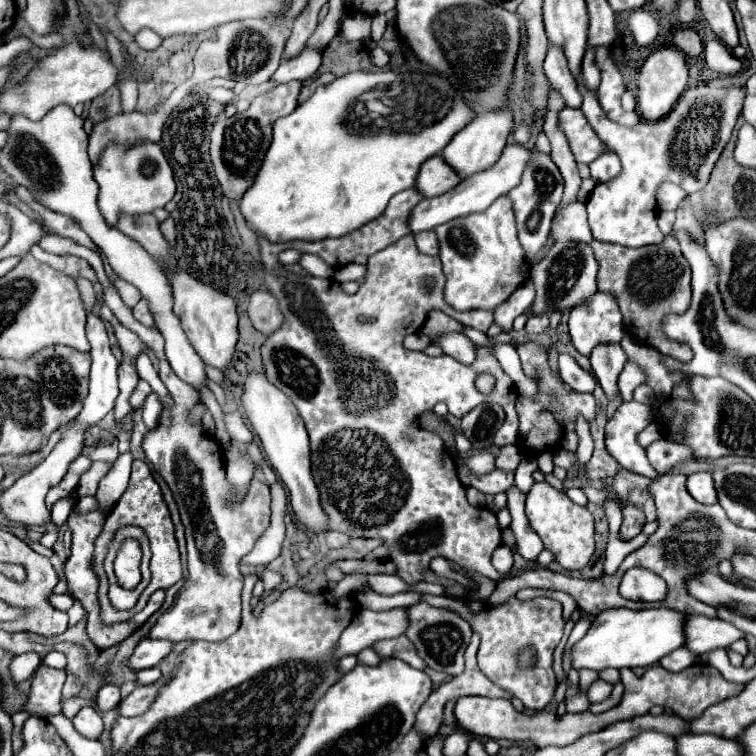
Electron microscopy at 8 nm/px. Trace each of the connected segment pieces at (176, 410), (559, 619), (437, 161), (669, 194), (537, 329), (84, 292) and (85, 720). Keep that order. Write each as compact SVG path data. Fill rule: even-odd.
M45 234L39 242L39 246L51 254L73 254L91 264L91 268L97 272L97 278L103 286L103 304L111 308L115 318L121 326L133 330L159 358L159 378L169 390L169 396L173 398L173 406L163 408L159 416L159 424L149 430L143 438L143 450L147 454L147 460L153 464L153 468L165 478L169 488L173 490L173 496L177 500L181 520L185 524L185 538L187 538L187 562L189 562L189 578L183 584L181 592L175 598L175 604L159 618L155 628L147 638L165 638L165 640L207 640L207 642L219 642L229 638L237 628L241 626L241 588L243 588L243 574L241 574L241 558L249 554L257 542L259 536L267 530L271 522L271 496L269 486L251 480L249 492L245 498L229 504L229 482L225 476L225 462L221 456L219 446L211 440L211 436L203 430L201 424L191 424L189 412L193 406L199 404L199 392L193 390L187 382L183 382L169 366L165 352L163 352L163 340L157 328L145 328L141 322L137 322L131 314L131 310L121 302L117 290L109 282L103 260L97 252L69 240L61 238L57 234Z
M427 594L423 602L429 602L433 606L447 606L463 612L463 616L473 624L473 630L481 636L479 646L479 668L481 672L501 688L513 692L515 698L519 698L525 708L529 710L543 710L557 690L557 678L553 672L553 650L559 644L563 636L563 612L561 604L549 598L533 598L527 602L519 602L517 598L511 598L507 604L489 608L481 614L471 614L469 608L463 604L463 600L457 598L445 598L445 596L431 596ZM523 646L533 646L537 650L537 664L527 670L515 668L515 652L519 652Z
M433 156L423 162L417 176L417 190L425 194L425 198L441 196L455 188L463 178L443 160L443 156Z
M665 182L663 186L657 188L657 204L659 210L677 210L681 200L685 198L685 192L671 182Z
M529 316L527 324L525 324L525 330L529 334L541 334L549 328L549 318L547 316Z
M77 278L77 286L79 286L79 292L81 292L81 298L83 298L85 308L88 311L91 310L93 304L95 304L95 290L93 290L93 284L91 284L89 280L85 280L85 278Z
M85 706L79 710L79 714L71 720L73 726L77 728L77 732L81 732L87 738L99 738L103 732L103 720L101 716L95 712L93 706Z

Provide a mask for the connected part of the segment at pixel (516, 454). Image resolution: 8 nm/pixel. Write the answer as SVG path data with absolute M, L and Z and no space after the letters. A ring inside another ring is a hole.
M513 444L513 446L501 448L501 454L497 458L495 468L499 468L499 470L515 470L519 462L521 462L521 448L517 444Z

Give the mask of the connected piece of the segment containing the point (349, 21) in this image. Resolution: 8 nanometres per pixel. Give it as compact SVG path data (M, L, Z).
M347 16L341 22L343 42L369 42L371 40L371 18L369 16Z

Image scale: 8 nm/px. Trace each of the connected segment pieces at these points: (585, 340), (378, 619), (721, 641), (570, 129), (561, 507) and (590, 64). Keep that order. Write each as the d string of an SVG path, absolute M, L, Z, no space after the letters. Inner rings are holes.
M597 292L585 304L571 310L569 316L571 342L579 354L591 356L599 344L615 344L625 336L621 312L611 294Z
M391 608L383 612L359 610L351 626L341 634L337 642L335 656L343 658L347 654L359 654L363 648L373 646L379 640L399 638L409 628L409 608Z
M691 614L685 624L687 648L699 654L711 652L715 648L729 648L733 642L745 638L745 634L733 624L721 618L707 618L699 614Z
M563 108L559 112L557 126L565 134L577 162L589 164L605 152L605 144L597 138L593 128L589 128L589 122L581 110Z
M547 482L533 484L525 500L525 514L531 522L531 528L539 534L545 548L557 556L557 562L565 570L581 570L591 560L595 542L593 542L593 516L587 508L573 504L563 490L555 490Z
M587 48L587 52L585 52L585 60L581 66L581 78L585 80L585 84L589 84L589 88L599 88L601 70L595 64L595 50L593 48Z

